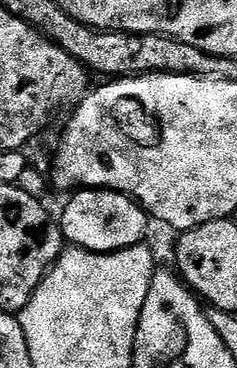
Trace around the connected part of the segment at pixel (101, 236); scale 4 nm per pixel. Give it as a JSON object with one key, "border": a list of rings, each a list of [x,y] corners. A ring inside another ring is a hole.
{"border":[[[80,187],[69,197],[72,198],[65,203],[64,210],[58,213],[60,230],[63,231],[65,242],[69,246],[89,249],[95,253],[113,253],[114,251],[122,251],[126,247],[139,245],[145,240],[144,236],[148,233],[150,214],[135,199],[127,197],[125,193],[119,193],[116,189],[86,189]]]}

